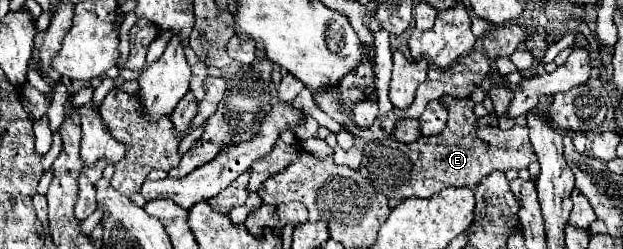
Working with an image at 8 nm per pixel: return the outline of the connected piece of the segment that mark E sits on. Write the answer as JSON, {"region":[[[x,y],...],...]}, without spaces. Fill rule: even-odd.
{"region":[[[442,96],[440,102],[446,104],[448,110],[446,128],[440,134],[422,138],[422,142],[412,144],[402,144],[394,138],[366,142],[358,172],[366,180],[370,180],[376,192],[396,200],[406,200],[410,196],[428,198],[448,186],[474,188],[492,170],[522,170],[528,168],[530,162],[534,162],[534,150],[526,126],[514,126],[510,130],[492,126],[480,128],[476,124],[478,118],[472,112],[474,102],[470,98]]]}

